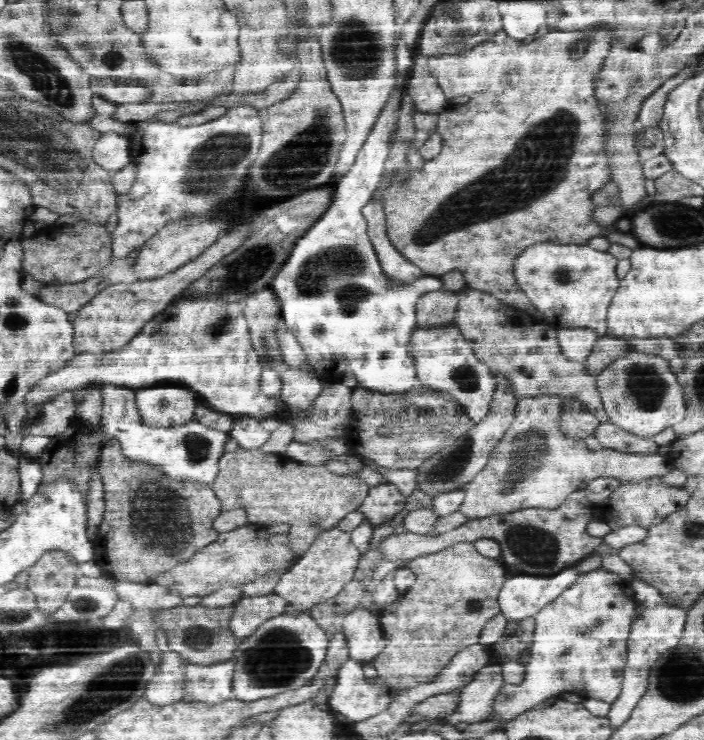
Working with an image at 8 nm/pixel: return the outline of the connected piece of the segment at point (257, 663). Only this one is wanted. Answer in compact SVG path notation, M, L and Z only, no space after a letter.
M298 610L296 614L284 611L268 618L256 626L250 636L240 639L237 650L234 650L231 690L235 698L254 702L309 684L325 660L328 645L326 632L312 618L309 610Z

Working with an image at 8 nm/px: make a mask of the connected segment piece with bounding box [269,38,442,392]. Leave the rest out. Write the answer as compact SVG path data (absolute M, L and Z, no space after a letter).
M394 40L394 76L396 84L391 90L378 118L358 153L351 172L348 172L342 182L338 182L331 196L330 207L326 213L302 236L297 239L288 258L272 278L269 288L276 292L282 308L282 320L300 342L304 356L304 364L298 366L298 373L306 373L318 378L325 386L340 383L344 374L352 374L360 386L377 390L378 392L406 392L414 386L420 386L415 365L411 340L415 330L418 329L418 301L425 294L442 291L442 281L432 275L422 275L414 280L398 280L390 278L381 265L379 256L370 242L367 234L367 220L362 215L362 208L368 204L381 184L384 163L393 143L400 116L400 109L406 96L408 80L412 76L415 54L410 54L410 49L404 40Z

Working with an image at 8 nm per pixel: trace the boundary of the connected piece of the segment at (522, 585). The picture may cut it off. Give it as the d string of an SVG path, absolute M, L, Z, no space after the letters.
M577 563L569 566L572 568L564 568L556 576L550 577L532 576L532 574L508 576L498 597L505 618L520 620L530 614L534 615L556 600L567 588L576 584L580 577L589 573L578 570Z

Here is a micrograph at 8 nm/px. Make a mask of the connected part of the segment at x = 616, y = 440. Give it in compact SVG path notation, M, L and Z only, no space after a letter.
M611 421L600 422L594 434L604 448L612 448L617 452L628 454L658 454L660 452L661 445L654 442L653 437L640 437Z

